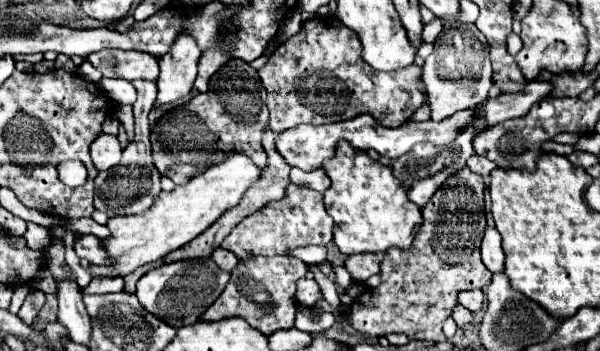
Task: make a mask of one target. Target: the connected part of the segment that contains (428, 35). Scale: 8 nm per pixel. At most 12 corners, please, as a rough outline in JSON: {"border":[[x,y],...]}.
{"border":[[439,18],[423,28],[423,42],[435,42],[443,24]]}

